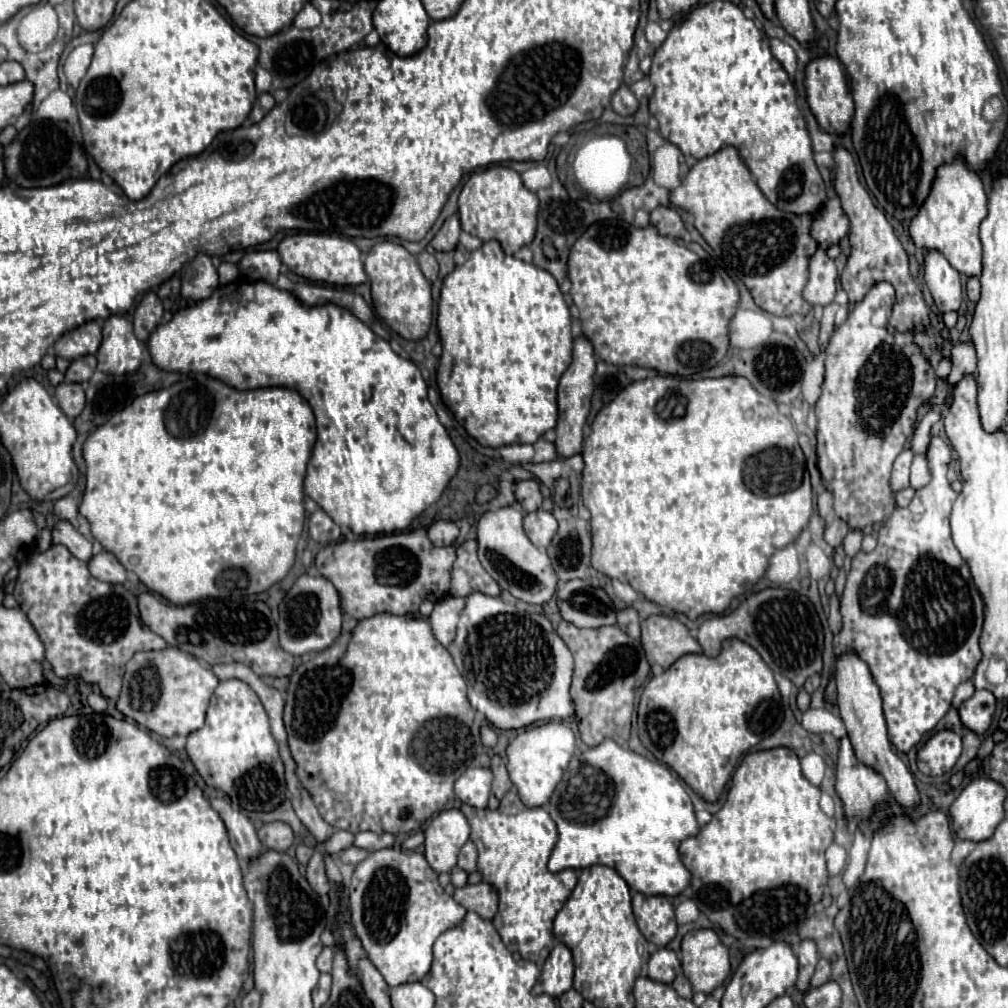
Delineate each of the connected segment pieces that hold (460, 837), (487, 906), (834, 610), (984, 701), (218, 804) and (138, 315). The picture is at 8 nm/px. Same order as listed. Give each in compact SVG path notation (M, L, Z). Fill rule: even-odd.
M459 809L441 811L437 817L433 817L429 827L425 829L425 857L429 865L437 873L449 873L457 865L457 855L467 839L469 839L469 823L463 817L463 813Z
M487 883L457 887L453 899L467 911L475 911L481 919L493 919L497 913L497 891Z
M833 597L831 599L831 605L829 605L829 629L833 633L837 633L841 629L841 613L839 613L839 599Z
M975 691L973 697L969 697L959 707L961 723L977 735L983 735L989 729L993 713L995 713L995 697L989 691Z
M211 797L209 801L211 801L211 807L221 815L221 819L229 831L229 839L231 839L231 845L233 845L237 857L249 861L265 851L265 847L261 845L261 841L257 837L257 829L249 817L235 811L229 805L229 801L225 801L221 797Z
M147 293L147 297L139 303L139 307L135 309L135 315L133 315L133 325L135 325L137 337L141 337L141 341L147 341L149 333L159 325L161 317L163 317L163 305L161 305L159 297L155 293Z

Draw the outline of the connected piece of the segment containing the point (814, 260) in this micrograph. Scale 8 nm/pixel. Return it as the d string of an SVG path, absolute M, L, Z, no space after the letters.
M817 249L809 259L809 279L803 289L803 299L811 305L829 305L835 297L837 269L833 259L825 255L823 249Z

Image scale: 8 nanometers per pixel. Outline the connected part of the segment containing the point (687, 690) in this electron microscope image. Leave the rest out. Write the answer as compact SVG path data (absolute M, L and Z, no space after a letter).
M725 639L723 641L723 647L721 647L721 653L717 657L705 657L703 653L695 653L695 655L683 655L681 659L677 659L667 671L663 671L661 675L657 677L651 677L651 681L645 685L643 693L641 693L641 701L639 701L639 739L641 743L663 763L667 763L699 797L703 797L705 801L711 801L715 803L719 799L719 795L723 793L733 769L737 767L741 755L757 745L761 739L769 737L773 731L777 731L777 727L781 725L783 721L783 707L781 707L781 695L777 691L777 683L773 679L773 671L765 665L765 661L761 661L761 655L751 647L751 645L745 645L743 641L739 639Z

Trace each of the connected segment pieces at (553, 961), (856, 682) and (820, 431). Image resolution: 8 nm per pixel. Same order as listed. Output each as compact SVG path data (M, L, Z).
M557 943L543 965L541 981L533 987L531 993L533 995L547 993L551 997L559 997L571 987L573 987L573 957L567 945Z
M845 653L837 659L837 693L839 693L839 699L837 699L839 713L847 727L847 735L851 739L857 759L861 763L865 763L867 767L871 767L873 771L877 771L879 775L883 775L893 799L901 807L905 807L905 809L917 807L921 803L921 799L919 799L919 791L915 787L913 775L905 767L905 763L895 755L895 751L891 749L891 743L887 739L887 727L885 727L883 711L881 711L879 689L873 683L869 667L855 653Z
M877 283L867 295L865 299L855 305L855 309L849 313L847 321L833 333L831 341L829 341L829 347L827 347L827 359L825 359L825 381L823 381L823 389L821 389L821 395L815 403L815 411L817 411L817 467L821 471L821 479L825 483L825 487L833 493L833 509L835 509L835 515L839 519L843 519L849 529L863 529L867 525L877 525L877 523L883 523L895 509L897 509L897 501L895 501L895 495L893 491L889 489L889 473L891 473L891 465L895 461L895 457L905 449L907 445L907 439L913 435L915 431L915 421L917 421L917 409L921 407L921 403L925 399L929 399L933 393L935 393L935 373L933 373L933 367L929 361L925 361L925 357L921 355L921 349L913 343L913 337L911 333L897 333L893 329L889 329L889 315L891 315L891 307L893 307L893 301L895 301L895 291L889 283Z

